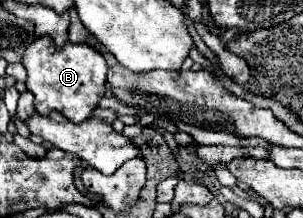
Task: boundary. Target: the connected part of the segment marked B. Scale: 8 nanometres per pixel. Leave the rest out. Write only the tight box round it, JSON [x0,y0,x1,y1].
[23,37,107,123]

